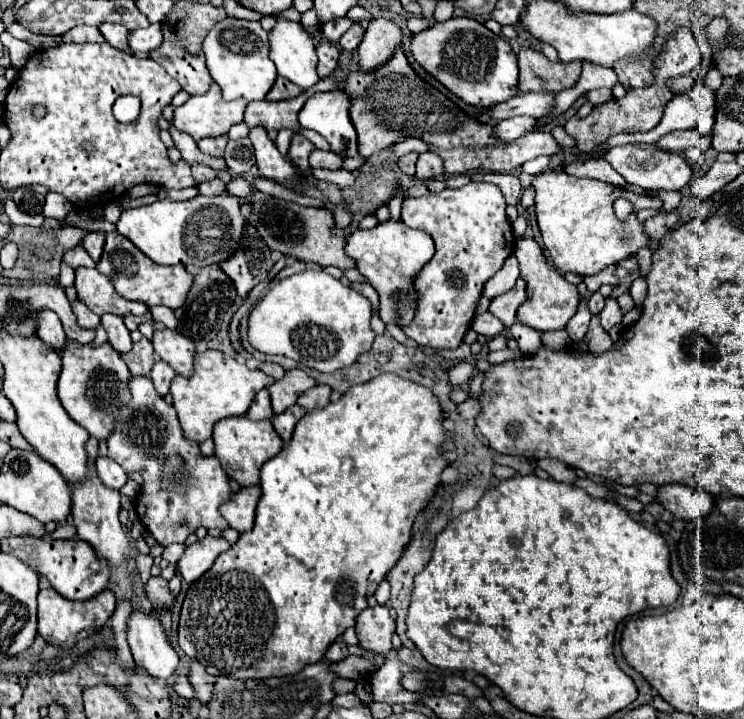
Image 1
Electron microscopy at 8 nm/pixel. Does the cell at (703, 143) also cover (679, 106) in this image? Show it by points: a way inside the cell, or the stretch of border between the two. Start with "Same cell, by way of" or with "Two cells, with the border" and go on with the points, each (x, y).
Two cells, with the border (655, 144), (660, 137), (672, 131), (697, 129), (697, 132), (700, 132), (702, 135), (711, 136)

